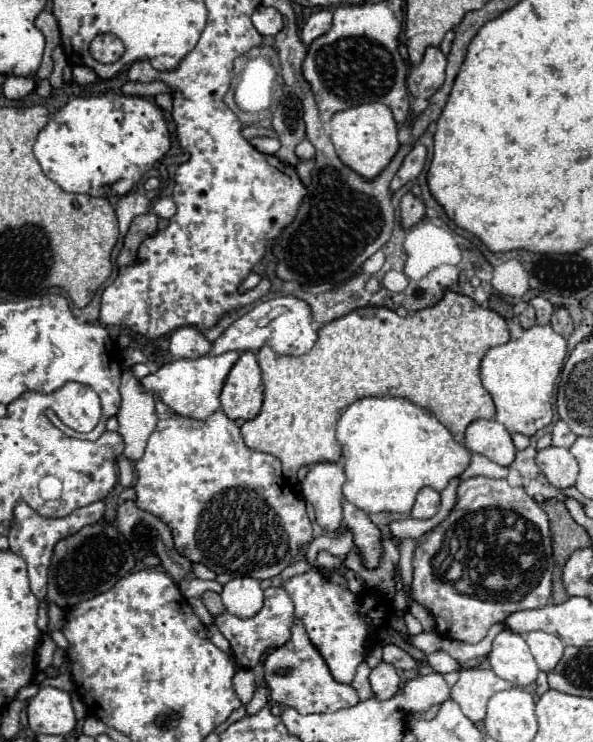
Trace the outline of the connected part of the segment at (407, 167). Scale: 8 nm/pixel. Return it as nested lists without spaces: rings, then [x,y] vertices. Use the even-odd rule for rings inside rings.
[[[416,144],[416,146],[408,152],[408,156],[402,160],[400,170],[394,174],[392,184],[390,184],[390,190],[396,192],[396,190],[400,190],[406,182],[414,180],[414,178],[422,172],[424,162],[426,162],[426,148],[424,148],[422,144]]]

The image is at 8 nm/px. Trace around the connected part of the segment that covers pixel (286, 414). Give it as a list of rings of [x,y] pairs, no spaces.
[[[446,292],[444,298],[416,314],[400,318],[394,310],[384,306],[356,308],[350,314],[324,324],[318,332],[316,346],[304,356],[278,356],[272,348],[264,346],[258,352],[264,382],[264,404],[256,418],[242,424],[242,436],[250,450],[272,454],[280,460],[282,476],[287,483],[297,483],[296,472],[300,466],[318,462],[336,462],[340,446],[336,442],[336,422],[342,412],[356,400],[366,396],[398,396],[430,410],[448,430],[456,442],[464,440],[464,430],[478,418],[494,418],[496,408],[480,382],[480,362],[492,346],[510,340],[506,320],[476,304],[472,298]]]

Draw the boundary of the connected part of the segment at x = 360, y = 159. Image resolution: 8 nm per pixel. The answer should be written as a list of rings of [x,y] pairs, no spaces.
[[[380,102],[360,104],[350,110],[336,112],[330,126],[332,126],[332,144],[336,148],[338,158],[364,180],[374,180],[390,164],[390,160],[400,148],[396,138],[398,134],[396,120],[392,118],[388,106]]]

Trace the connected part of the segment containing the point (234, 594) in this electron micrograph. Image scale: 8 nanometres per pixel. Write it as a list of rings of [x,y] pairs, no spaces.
[[[232,578],[222,590],[222,602],[230,614],[250,618],[262,606],[262,588],[254,578]]]

